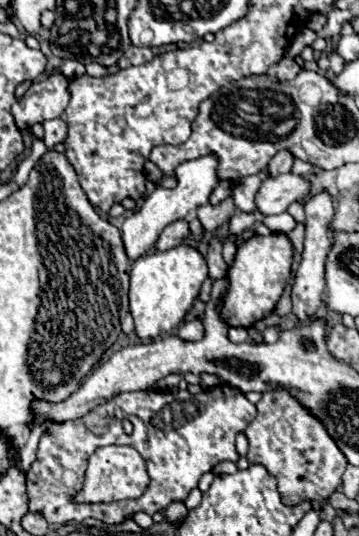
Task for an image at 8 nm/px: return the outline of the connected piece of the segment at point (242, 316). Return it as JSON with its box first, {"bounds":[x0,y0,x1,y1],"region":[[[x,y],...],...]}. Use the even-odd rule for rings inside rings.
{"bounds":[222,233,292,327],"region":[[[272,233],[270,237],[254,235],[238,247],[234,265],[228,269],[228,291],[222,299],[222,319],[226,325],[252,327],[258,319],[270,315],[290,279],[292,265],[292,243],[282,233]]]}

